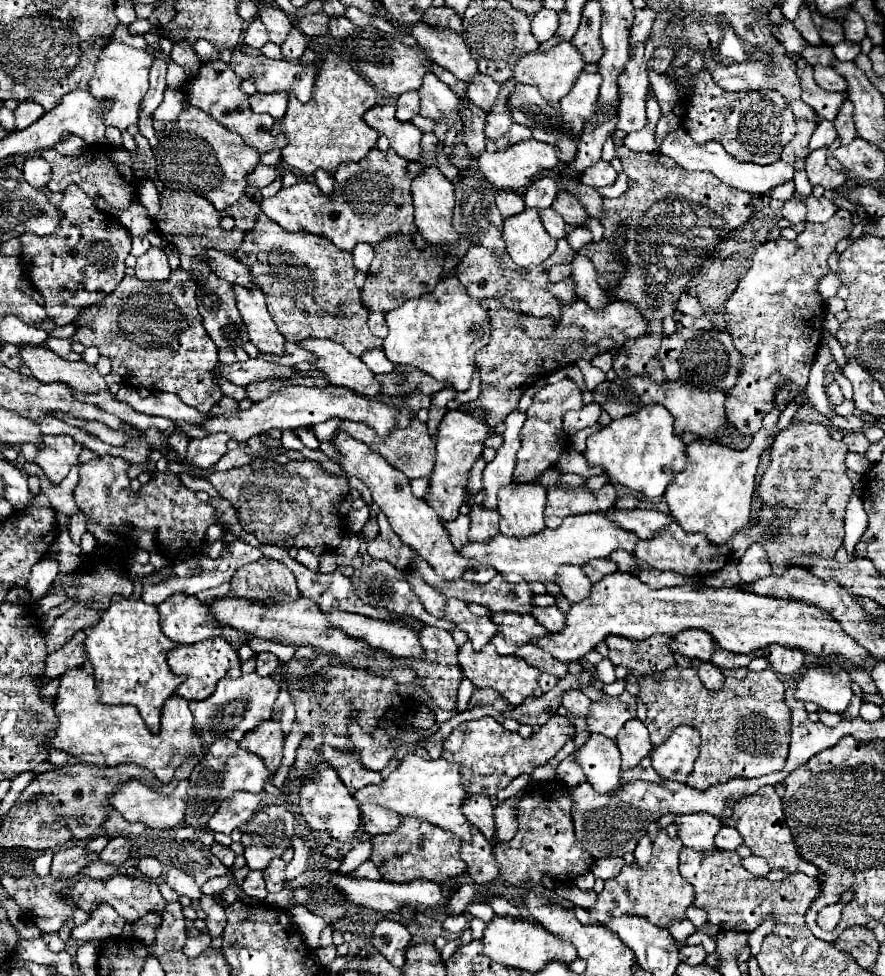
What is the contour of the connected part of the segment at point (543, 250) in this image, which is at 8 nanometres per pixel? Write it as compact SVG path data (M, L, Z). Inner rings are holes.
M525 208L521 214L505 218L503 240L507 254L523 268L529 264L543 264L557 246L557 240L545 232L535 208Z

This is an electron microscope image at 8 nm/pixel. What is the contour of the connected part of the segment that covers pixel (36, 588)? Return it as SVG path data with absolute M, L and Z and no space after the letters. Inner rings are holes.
M43 558L39 560L33 570L31 570L31 578L27 582L27 590L29 590L29 600L31 602L37 602L45 596L45 592L49 590L51 582L55 580L57 576L57 562L55 560L49 560L49 558Z

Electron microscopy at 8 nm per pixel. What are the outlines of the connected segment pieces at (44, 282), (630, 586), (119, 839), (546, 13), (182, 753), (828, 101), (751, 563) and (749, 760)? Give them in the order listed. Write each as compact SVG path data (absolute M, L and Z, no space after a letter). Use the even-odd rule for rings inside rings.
M75 184L65 188L65 198L59 204L61 212L65 212L65 220L61 220L61 228L49 236L21 236L23 252L19 256L23 264L23 274L31 280L31 284L43 294L45 308L53 322L59 326L71 324L81 316L89 306L101 304L113 288L123 280L125 276L125 258L131 250L131 236L129 232L107 212L97 210L91 204L91 198L81 192Z
M615 572L595 582L589 600L585 600L585 604L573 604L565 618L567 626L563 632L533 640L533 644L565 664L581 660L611 634L629 640L645 640L653 634L677 634L687 628L707 630L723 650L735 654L749 654L775 642L819 658L841 658L853 666L861 666L869 658L869 652L861 648L829 612L813 604L793 598L759 596L739 588L685 584L655 590L631 572Z
M113 836L109 840L109 844L101 850L99 858L103 862L115 862L115 864L123 864L129 856L129 850L133 846L133 838L129 836Z
M543 8L541 12L537 12L537 16L531 18L531 30L537 42L549 40L557 28L559 28L559 14L555 10Z
M85 668L67 670L61 676L61 684L57 690L57 716L59 728L55 730L55 738L51 740L53 748L65 750L77 758L77 762L87 764L139 764L149 768L161 782L171 782L175 770L187 758L203 758L203 742L193 726L193 714L189 710L189 702L181 696L167 698L161 714L161 730L159 734L149 732L143 718L139 716L135 706L105 706L99 702L101 694L95 686L95 678L85 672Z
M803 60L799 62L797 74L801 78L801 88L803 88L803 100L825 120L835 120L841 104L847 100L847 94L843 92L827 92L821 90L815 80L813 80L813 68L805 64Z
M753 544L745 556L739 560L739 576L743 582L753 582L771 574L771 564L767 560L767 552L761 544Z
M673 666L663 672L661 680L655 682L653 676L643 676L639 680L639 696L647 706L647 720L645 726L649 728L649 735L653 746L658 746L667 740L672 732L672 727L687 724L701 734L701 748L699 756L695 760L693 772L687 776L687 784L697 790L705 790L713 784L725 782L729 778L759 778L771 772L779 772L787 760L789 752L789 726L791 716L789 708L785 704L785 686L775 676L773 670L761 670L761 672L749 672L743 680L727 678L723 688L717 692L711 692L703 686L703 682L697 676L695 668L681 668Z

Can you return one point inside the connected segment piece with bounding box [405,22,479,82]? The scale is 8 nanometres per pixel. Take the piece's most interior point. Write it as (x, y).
(447, 49)

